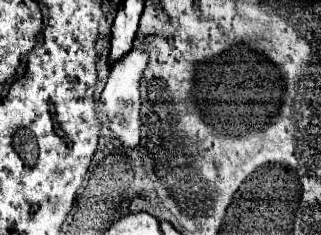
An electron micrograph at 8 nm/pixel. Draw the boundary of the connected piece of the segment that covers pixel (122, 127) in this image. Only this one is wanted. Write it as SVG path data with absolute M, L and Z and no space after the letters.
M133 47L129 53L125 53L121 59L117 59L111 65L111 75L109 75L107 85L101 93L101 97L103 97L101 109L109 117L109 129L127 147L135 147L139 143L139 105L141 105L139 81L141 81L145 67L147 67L147 61L149 61L149 55L141 47Z

